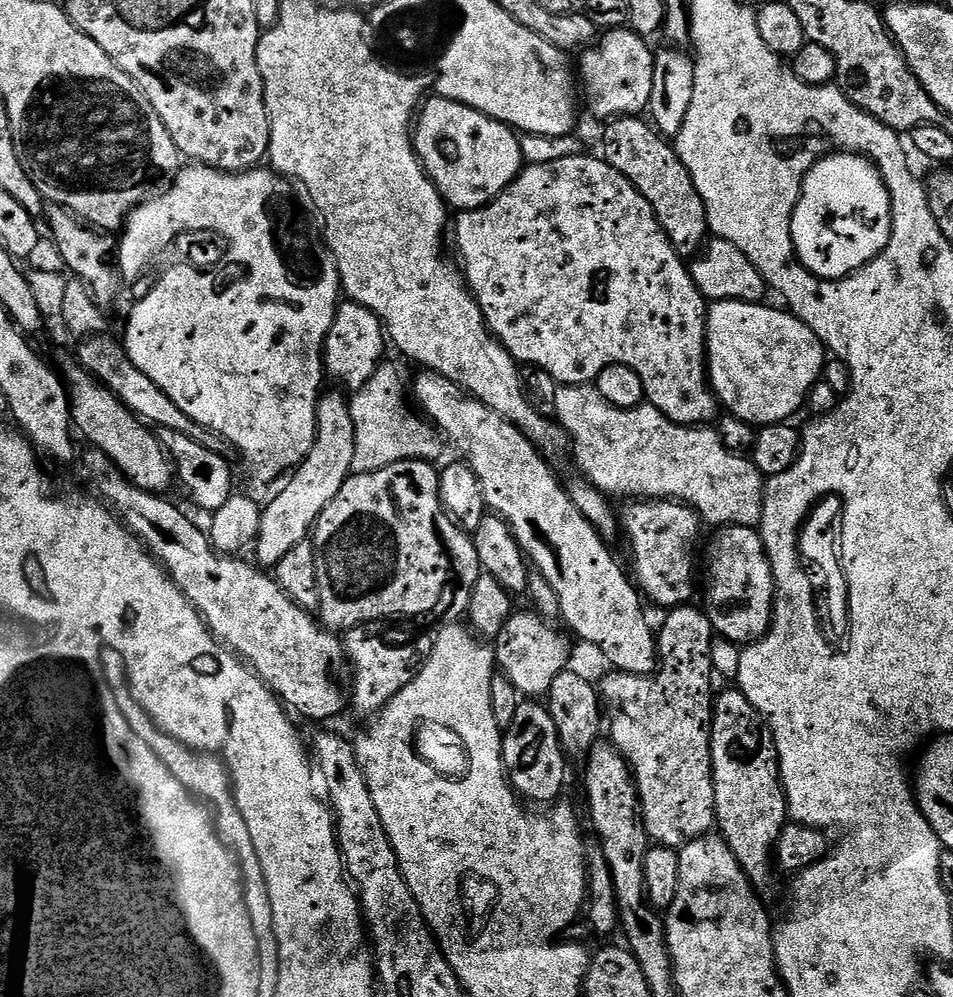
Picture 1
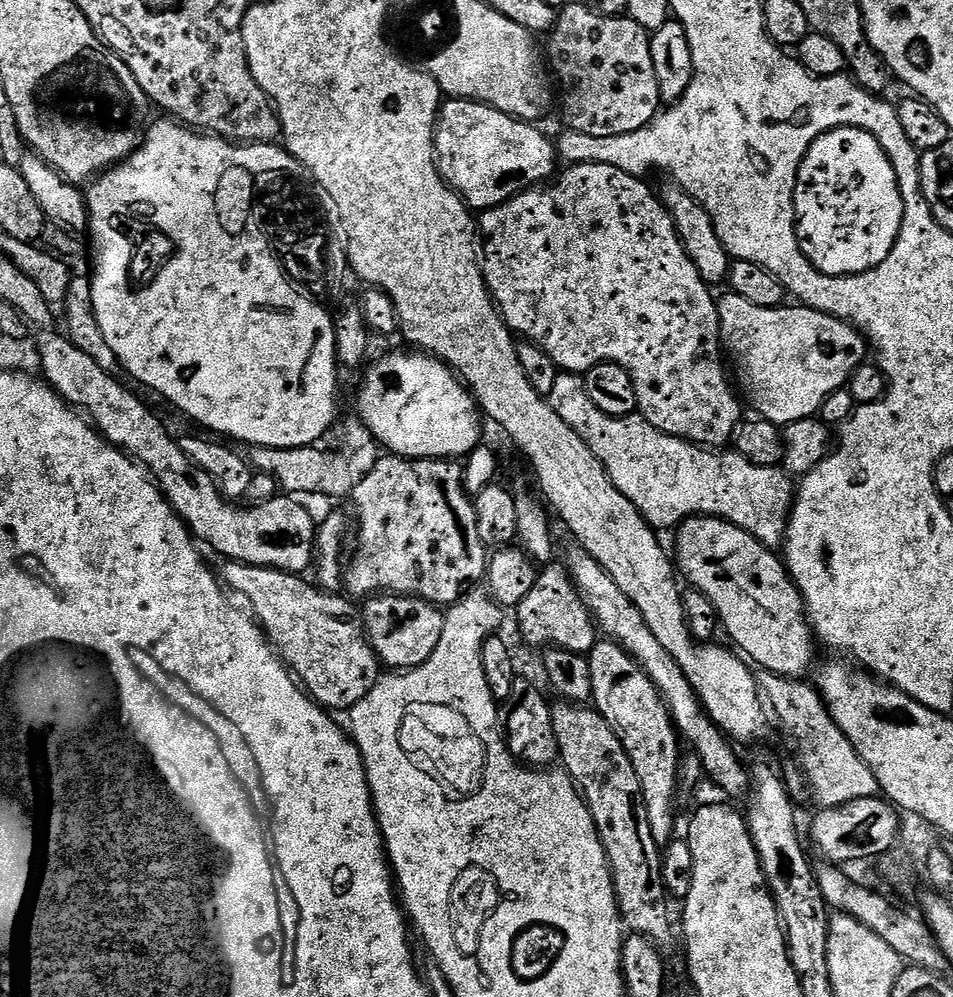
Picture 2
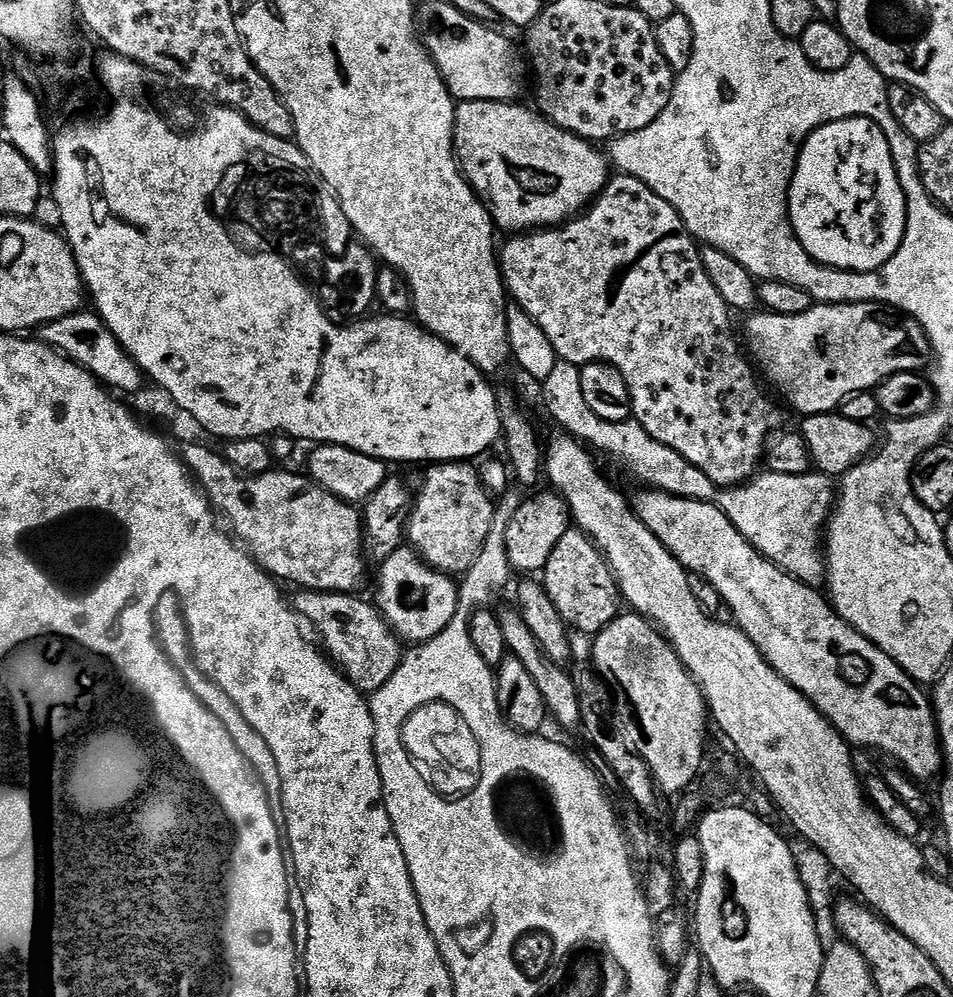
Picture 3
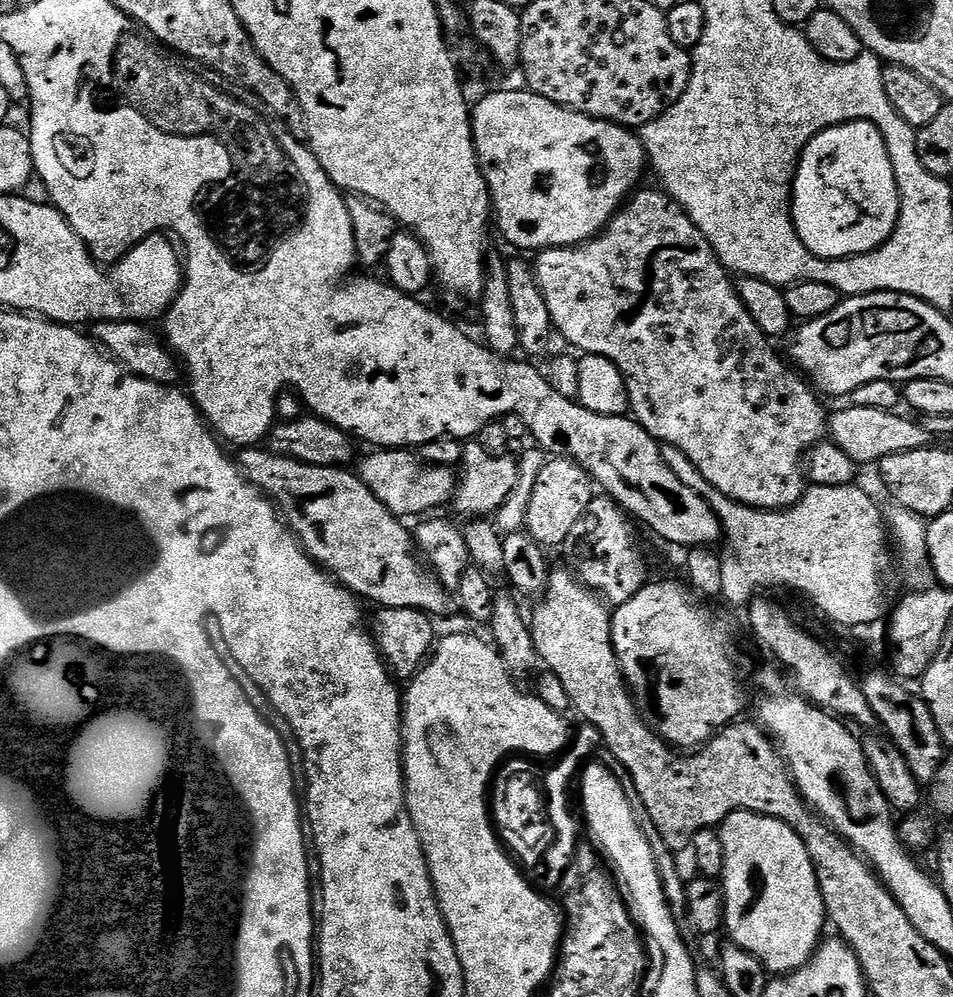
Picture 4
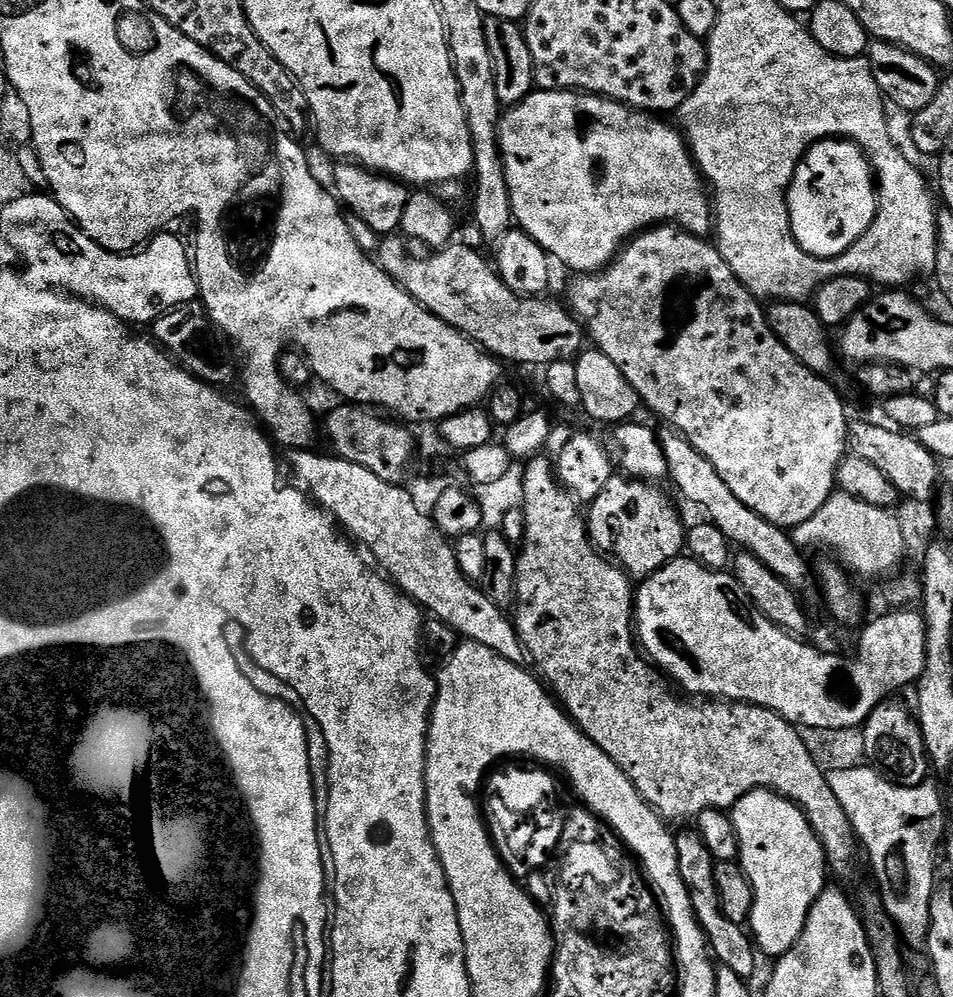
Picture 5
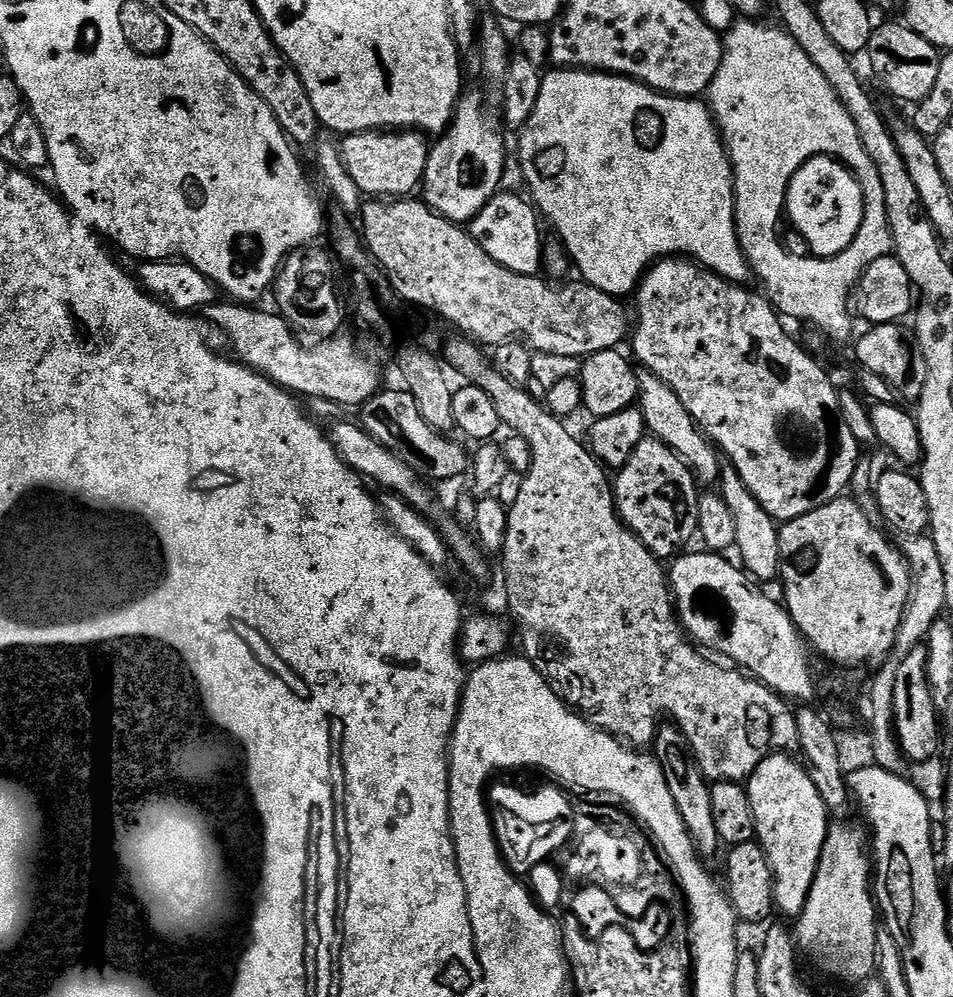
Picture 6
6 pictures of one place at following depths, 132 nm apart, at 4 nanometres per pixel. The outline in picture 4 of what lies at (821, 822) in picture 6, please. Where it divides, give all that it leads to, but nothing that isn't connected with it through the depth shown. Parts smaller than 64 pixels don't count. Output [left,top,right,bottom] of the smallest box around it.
[718,812,826,973]

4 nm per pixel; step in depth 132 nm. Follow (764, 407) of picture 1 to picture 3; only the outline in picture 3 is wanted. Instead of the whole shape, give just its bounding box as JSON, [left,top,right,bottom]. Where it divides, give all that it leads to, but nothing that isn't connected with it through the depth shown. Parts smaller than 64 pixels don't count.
[743,303,932,417]

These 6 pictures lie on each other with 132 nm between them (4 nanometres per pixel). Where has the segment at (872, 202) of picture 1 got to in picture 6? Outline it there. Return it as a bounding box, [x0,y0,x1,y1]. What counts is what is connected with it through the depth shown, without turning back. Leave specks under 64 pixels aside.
[786,156,864,258]

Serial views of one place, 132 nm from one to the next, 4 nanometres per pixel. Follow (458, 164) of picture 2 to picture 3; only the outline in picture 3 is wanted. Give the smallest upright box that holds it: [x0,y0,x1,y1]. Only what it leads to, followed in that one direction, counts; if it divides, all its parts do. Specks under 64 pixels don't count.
[452,100,610,234]

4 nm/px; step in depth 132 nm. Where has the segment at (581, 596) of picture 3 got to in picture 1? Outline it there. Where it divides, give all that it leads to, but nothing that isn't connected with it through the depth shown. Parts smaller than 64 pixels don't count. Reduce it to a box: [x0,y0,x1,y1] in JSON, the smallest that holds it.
[494,611,572,698]

